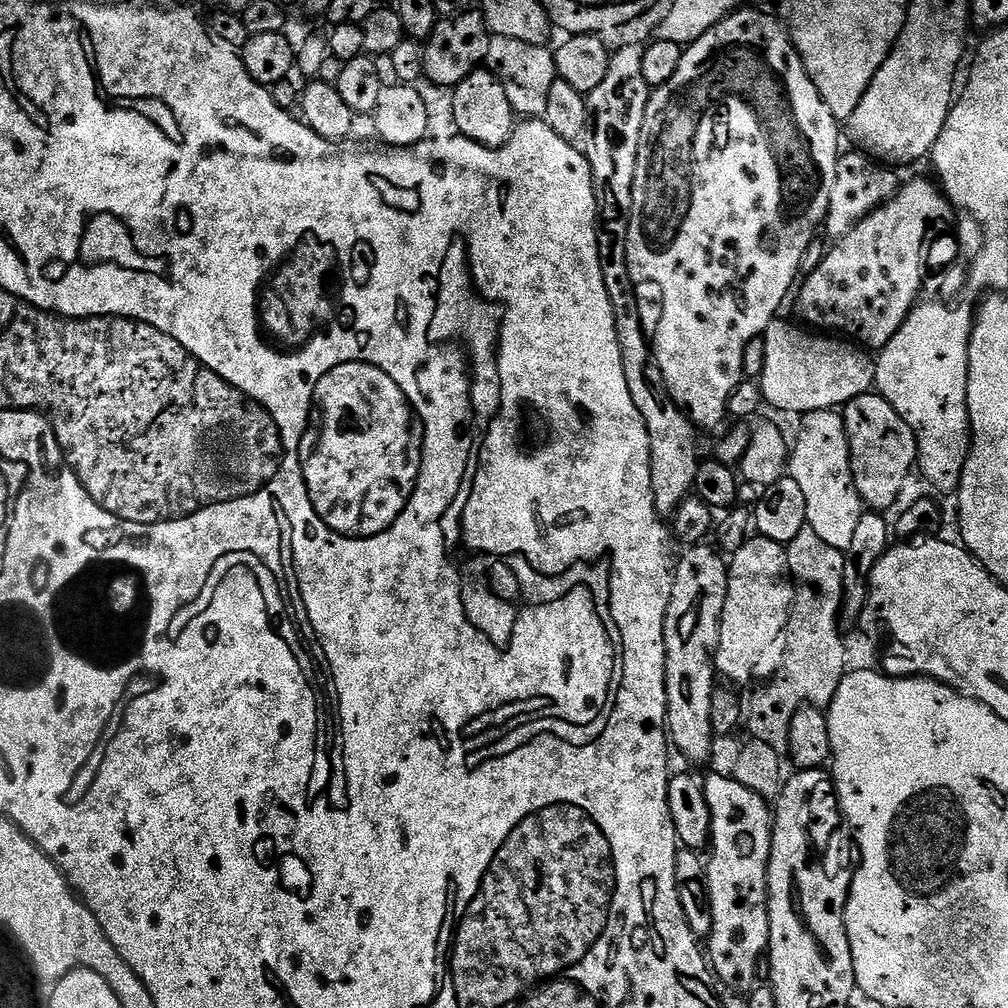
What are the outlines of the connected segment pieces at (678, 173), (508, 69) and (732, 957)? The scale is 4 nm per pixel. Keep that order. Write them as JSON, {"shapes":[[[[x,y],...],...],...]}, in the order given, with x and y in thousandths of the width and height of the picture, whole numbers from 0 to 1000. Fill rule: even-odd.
{"shapes":[[[[736,8],[723,12],[704,30],[689,37],[676,51],[673,69],[669,69],[665,81],[650,88],[643,96],[641,117],[637,121],[637,141],[633,141],[633,165],[629,169],[627,211],[621,240],[621,256],[627,277],[632,280],[644,278],[652,282],[659,296],[655,318],[651,321],[651,334],[648,332],[645,337],[651,362],[655,364],[659,376],[659,387],[694,427],[712,424],[723,412],[726,389],[733,384],[738,373],[738,344],[749,333],[751,336],[757,331],[763,321],[771,316],[773,310],[770,309],[777,304],[786,281],[789,278],[791,281],[794,274],[793,260],[805,238],[814,229],[817,214],[821,211],[823,185],[827,181],[829,161],[835,154],[834,124],[802,76],[802,70],[790,53],[779,25],[769,15],[761,16],[750,8]]],[[[488,36],[484,41],[482,67],[498,81],[502,97],[506,97],[506,105],[513,116],[540,116],[546,87],[554,77],[551,58],[541,45],[514,42],[514,38]]],[[[725,769],[697,771],[696,781],[706,813],[706,846],[700,849],[706,922],[700,931],[700,948],[713,975],[715,972],[726,984],[741,986],[751,975],[752,954],[762,943],[762,856],[768,806],[759,791]]]]}

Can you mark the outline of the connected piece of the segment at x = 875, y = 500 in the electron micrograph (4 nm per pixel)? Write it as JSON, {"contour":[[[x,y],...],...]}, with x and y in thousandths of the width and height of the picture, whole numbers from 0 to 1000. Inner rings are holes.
{"contour":[[[858,391],[847,395],[842,401],[836,402],[835,412],[851,490],[862,505],[884,505],[884,500],[892,494],[901,471],[907,468],[907,461],[910,459],[909,436],[905,424],[872,391]]]}

